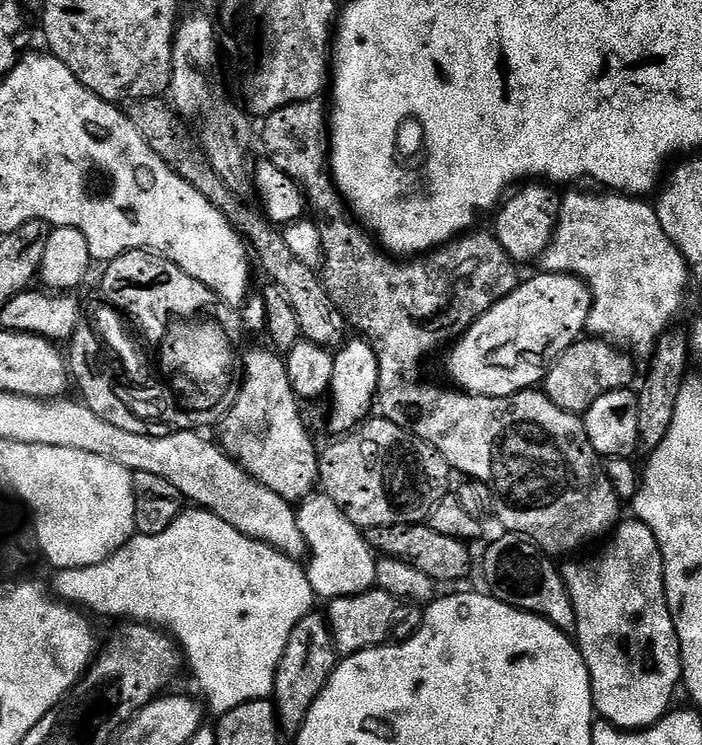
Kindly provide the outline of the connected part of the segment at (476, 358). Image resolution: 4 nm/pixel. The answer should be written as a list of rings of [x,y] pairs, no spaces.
[[[541,271],[540,276],[525,279],[506,298],[502,298],[486,314],[469,326],[468,331],[451,345],[448,356],[448,376],[457,389],[467,390],[473,396],[513,396],[535,389],[545,374],[570,345],[585,335],[592,295],[585,280],[561,272]]]

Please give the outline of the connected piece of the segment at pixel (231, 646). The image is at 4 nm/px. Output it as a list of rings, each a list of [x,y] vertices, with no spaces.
[[[189,507],[181,512],[180,517],[170,525],[170,530],[162,530],[162,534],[153,536],[133,535],[127,544],[123,544],[110,558],[98,562],[94,566],[82,566],[81,568],[61,568],[55,573],[50,588],[61,601],[73,606],[79,606],[89,613],[98,612],[102,616],[128,616],[129,621],[155,626],[169,633],[173,640],[180,645],[186,664],[192,667],[192,676],[200,687],[199,695],[206,701],[207,707],[216,711],[216,714],[223,714],[234,710],[234,706],[242,706],[251,700],[266,700],[271,697],[276,685],[276,671],[282,662],[282,654],[286,650],[286,642],[290,642],[290,634],[294,626],[302,617],[313,611],[314,593],[308,581],[307,571],[300,568],[295,559],[289,558],[269,544],[263,544],[261,540],[252,540],[251,537],[239,532],[230,526],[222,518],[218,518],[213,512],[206,512],[203,508]]]

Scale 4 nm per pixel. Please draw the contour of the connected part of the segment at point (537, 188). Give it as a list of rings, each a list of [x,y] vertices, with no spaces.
[[[528,182],[517,187],[495,209],[496,228],[494,227],[494,235],[498,238],[502,250],[506,250],[506,254],[510,254],[510,258],[518,266],[535,265],[550,246],[560,215],[560,201],[562,199],[561,193],[556,192],[559,191],[547,183]]]

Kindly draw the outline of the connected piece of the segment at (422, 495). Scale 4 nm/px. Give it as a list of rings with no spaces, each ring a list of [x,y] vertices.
[[[369,418],[354,432],[341,435],[320,452],[320,473],[327,495],[354,522],[357,528],[386,528],[390,524],[423,524],[431,517],[438,502],[449,495],[448,479],[454,470],[434,446],[418,438],[407,428],[383,418]]]

